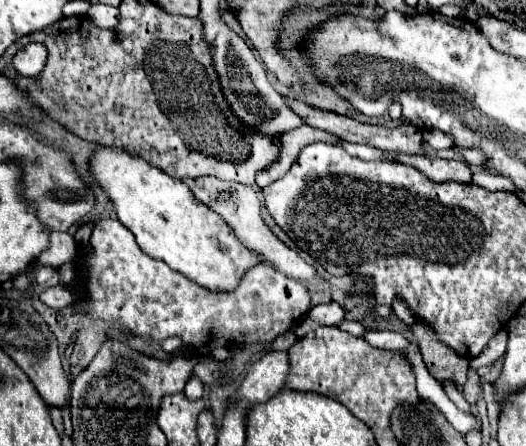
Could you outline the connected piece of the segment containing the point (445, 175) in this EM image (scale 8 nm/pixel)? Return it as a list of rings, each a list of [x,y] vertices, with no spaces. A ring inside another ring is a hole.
[[[391,153],[397,163],[411,165],[423,175],[427,175],[435,183],[447,183],[447,181],[457,181],[457,183],[469,183],[471,181],[471,171],[467,163],[463,161],[447,161],[447,159],[437,159],[437,157],[427,157],[427,155],[405,155],[405,153]]]

